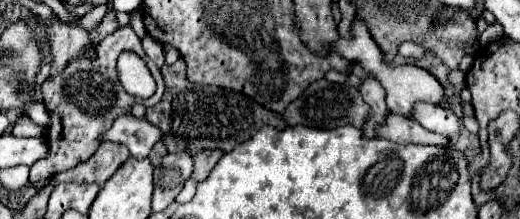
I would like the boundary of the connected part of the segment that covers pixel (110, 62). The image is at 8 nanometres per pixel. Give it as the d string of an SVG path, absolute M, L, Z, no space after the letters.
M121 26L113 34L105 36L99 44L93 44L95 58L79 56L73 58L57 76L51 76L43 82L43 96L45 96L45 108L49 114L49 126L47 126L47 146L49 154L41 158L41 162L35 162L31 166L31 184L49 180L49 176L55 176L63 170L69 170L77 166L79 162L85 162L95 150L99 136L111 128L113 120L121 114L131 114L131 106L139 102L139 98L127 94L119 82L117 76L117 58L123 50L135 50L146 62L156 82L156 91L151 98L141 100L143 106L155 106L165 90L163 76L155 62L145 54L141 38L135 34L131 26Z

